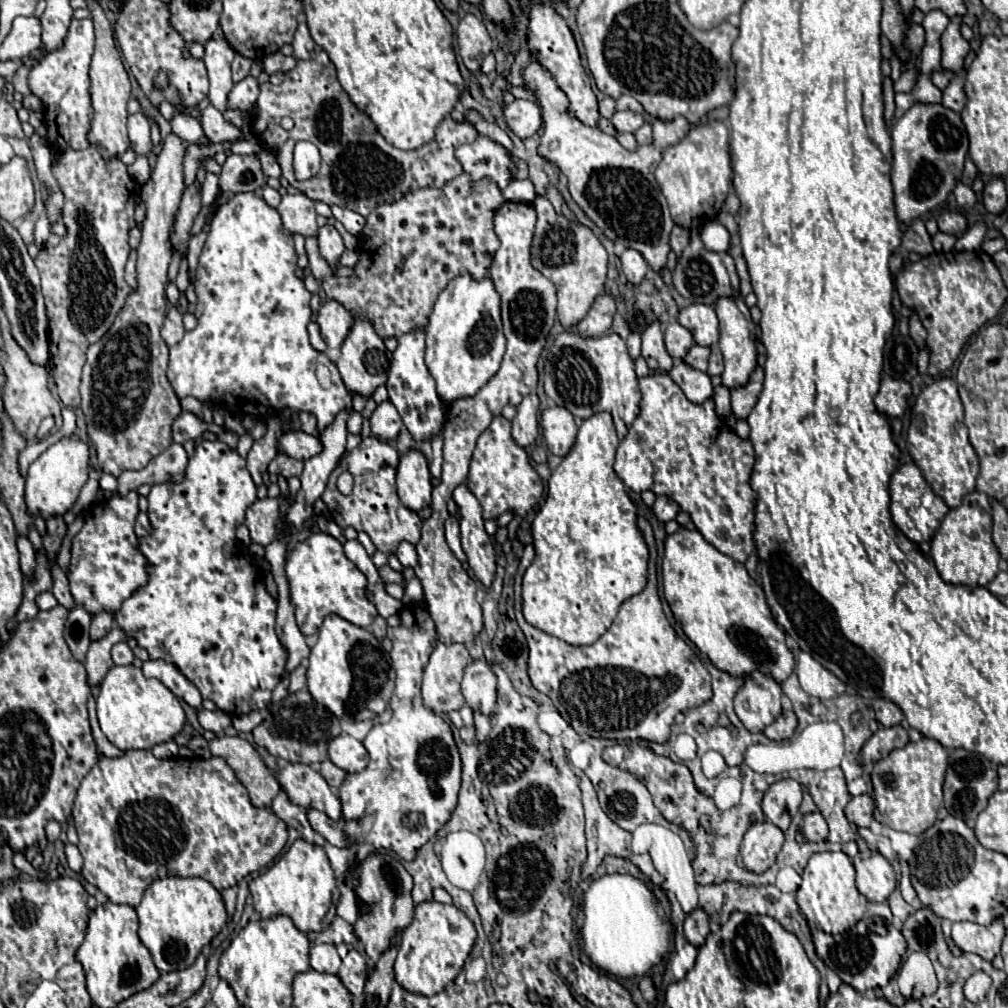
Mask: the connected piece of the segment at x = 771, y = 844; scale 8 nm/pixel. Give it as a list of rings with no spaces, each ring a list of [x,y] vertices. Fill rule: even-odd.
[[[756,822],[744,834],[740,854],[744,858],[744,866],[752,872],[764,872],[774,862],[782,848],[784,834],[772,822]]]

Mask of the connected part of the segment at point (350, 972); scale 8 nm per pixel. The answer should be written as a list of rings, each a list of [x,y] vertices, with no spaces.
[[[354,948],[348,950],[346,958],[342,960],[340,970],[338,970],[338,976],[342,980],[342,984],[354,994],[354,996],[360,996],[362,994],[362,988],[364,988],[364,982],[368,978],[368,964],[366,964],[366,958],[356,952]]]

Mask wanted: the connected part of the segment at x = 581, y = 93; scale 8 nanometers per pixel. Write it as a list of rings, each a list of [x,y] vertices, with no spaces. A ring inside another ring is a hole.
[[[536,2],[532,4],[532,10],[530,10],[530,16],[528,16],[528,30],[526,30],[526,42],[524,46],[516,52],[514,56],[514,62],[512,62],[512,68],[510,72],[504,76],[510,86],[524,86],[526,88],[526,82],[522,78],[522,72],[528,64],[532,64],[534,60],[540,62],[540,66],[550,72],[550,76],[556,80],[558,88],[568,96],[568,112],[578,118],[582,124],[586,126],[596,126],[600,114],[598,114],[598,102],[596,102],[596,96],[590,88],[590,82],[588,82],[588,76],[582,68],[582,62],[580,62],[580,54],[578,54],[578,48],[576,48],[576,42],[574,42],[574,36],[572,36],[572,30],[568,28],[568,22],[550,6],[550,4],[544,4],[544,2]]]

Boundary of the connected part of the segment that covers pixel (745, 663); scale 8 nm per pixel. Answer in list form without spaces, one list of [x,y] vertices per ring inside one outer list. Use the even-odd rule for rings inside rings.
[[[680,528],[666,538],[662,586],[676,622],[714,666],[738,676],[760,670],[774,676],[778,682],[792,674],[794,656],[784,642],[784,632],[772,618],[760,584],[748,576],[744,564],[718,552],[698,530]],[[732,626],[742,628],[744,634],[734,638],[728,634]]]

